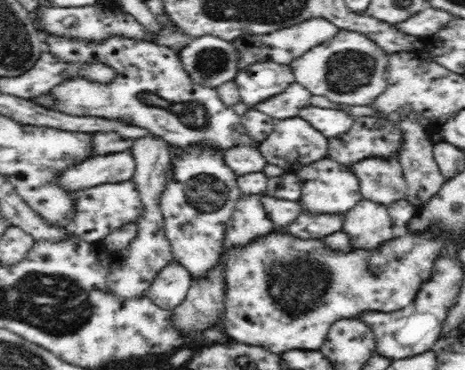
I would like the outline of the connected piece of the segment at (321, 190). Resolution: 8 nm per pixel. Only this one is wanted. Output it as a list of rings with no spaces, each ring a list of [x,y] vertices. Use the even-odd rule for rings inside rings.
[[[323,158],[319,162],[301,168],[296,172],[299,180],[302,180],[301,194],[298,203],[303,211],[313,214],[341,214],[351,210],[361,199],[358,178],[351,172],[351,166],[337,163],[329,158]]]

